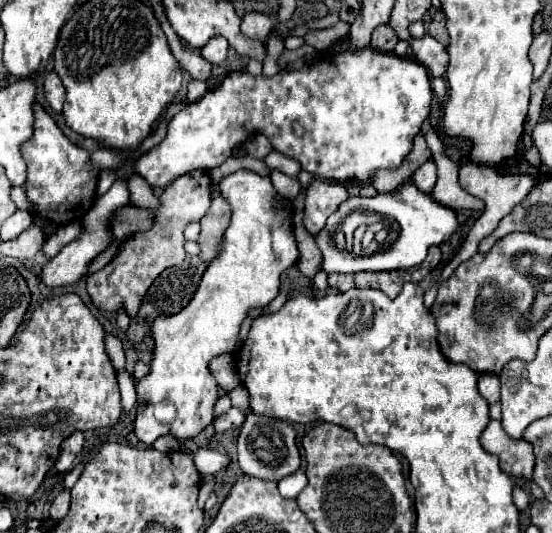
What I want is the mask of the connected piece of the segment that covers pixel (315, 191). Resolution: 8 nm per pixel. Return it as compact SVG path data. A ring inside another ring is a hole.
M313 179L303 197L303 227L317 237L327 217L335 213L343 201L347 201L347 189L341 183Z

